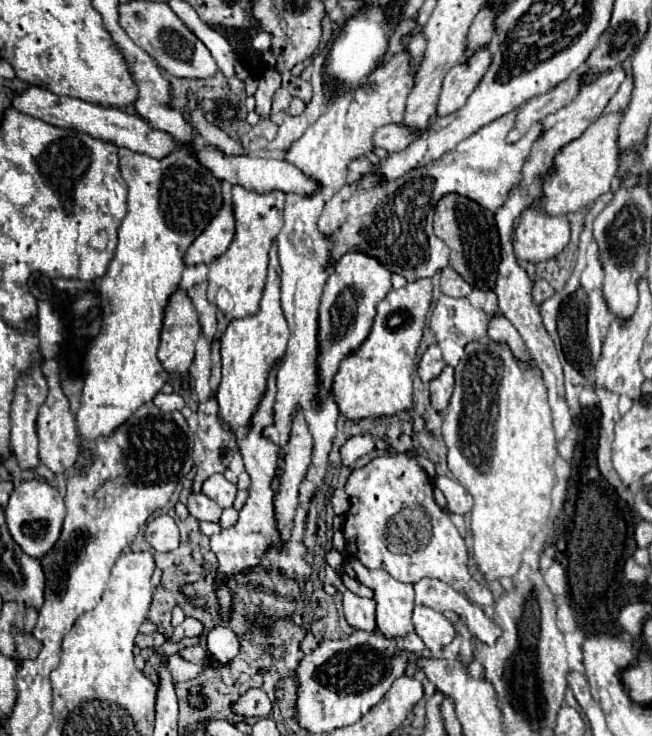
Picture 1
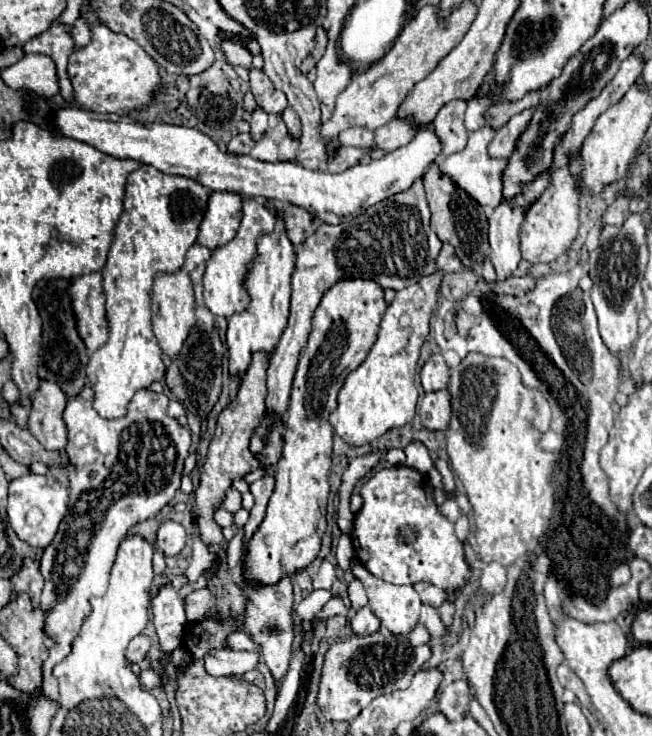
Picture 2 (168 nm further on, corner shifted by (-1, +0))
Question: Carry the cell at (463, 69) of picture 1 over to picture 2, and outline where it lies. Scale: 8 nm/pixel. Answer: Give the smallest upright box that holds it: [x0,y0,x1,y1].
[434,100,468,156]

